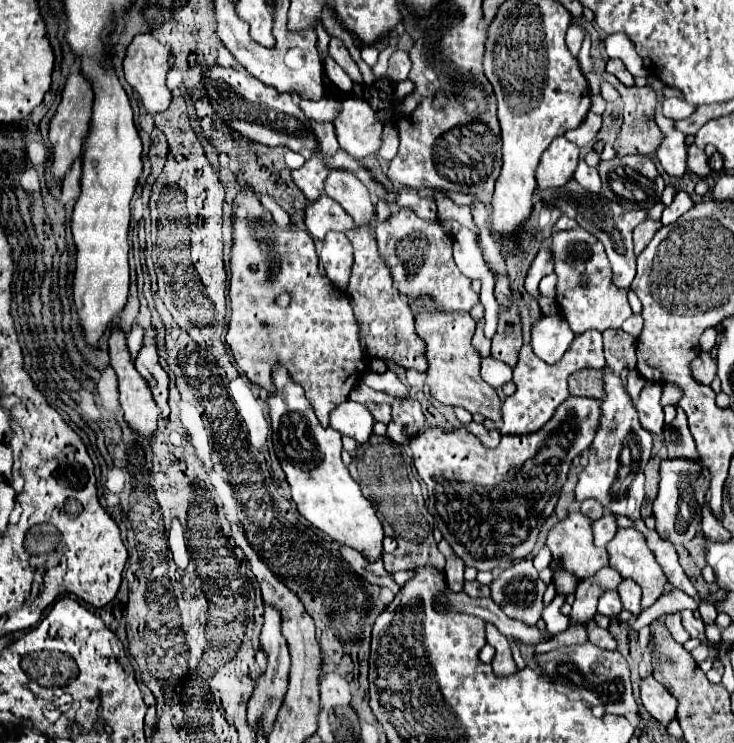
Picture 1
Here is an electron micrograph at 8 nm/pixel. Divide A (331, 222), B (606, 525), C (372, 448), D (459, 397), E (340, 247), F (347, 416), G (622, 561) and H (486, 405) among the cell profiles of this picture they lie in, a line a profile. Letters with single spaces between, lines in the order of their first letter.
A
B
C
D H
E
F
G

